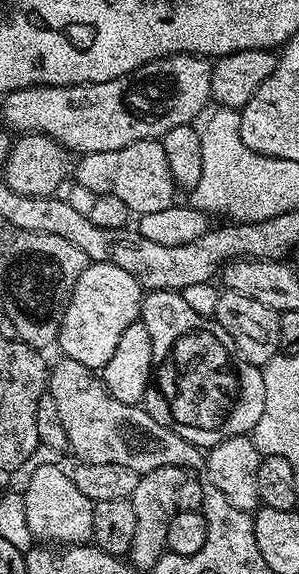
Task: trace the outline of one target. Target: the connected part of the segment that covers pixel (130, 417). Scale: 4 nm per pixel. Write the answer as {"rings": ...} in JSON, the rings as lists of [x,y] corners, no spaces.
{"rings":[[[65,356],[59,360],[57,365],[55,362],[51,366],[46,392],[54,395],[62,427],[66,427],[69,450],[73,454],[76,452],[81,462],[118,463],[139,474],[171,465],[185,471],[196,471],[192,469],[199,465],[201,468],[202,453],[197,446],[162,427],[162,423],[158,423],[140,405],[118,403],[103,380],[82,363]]]}

